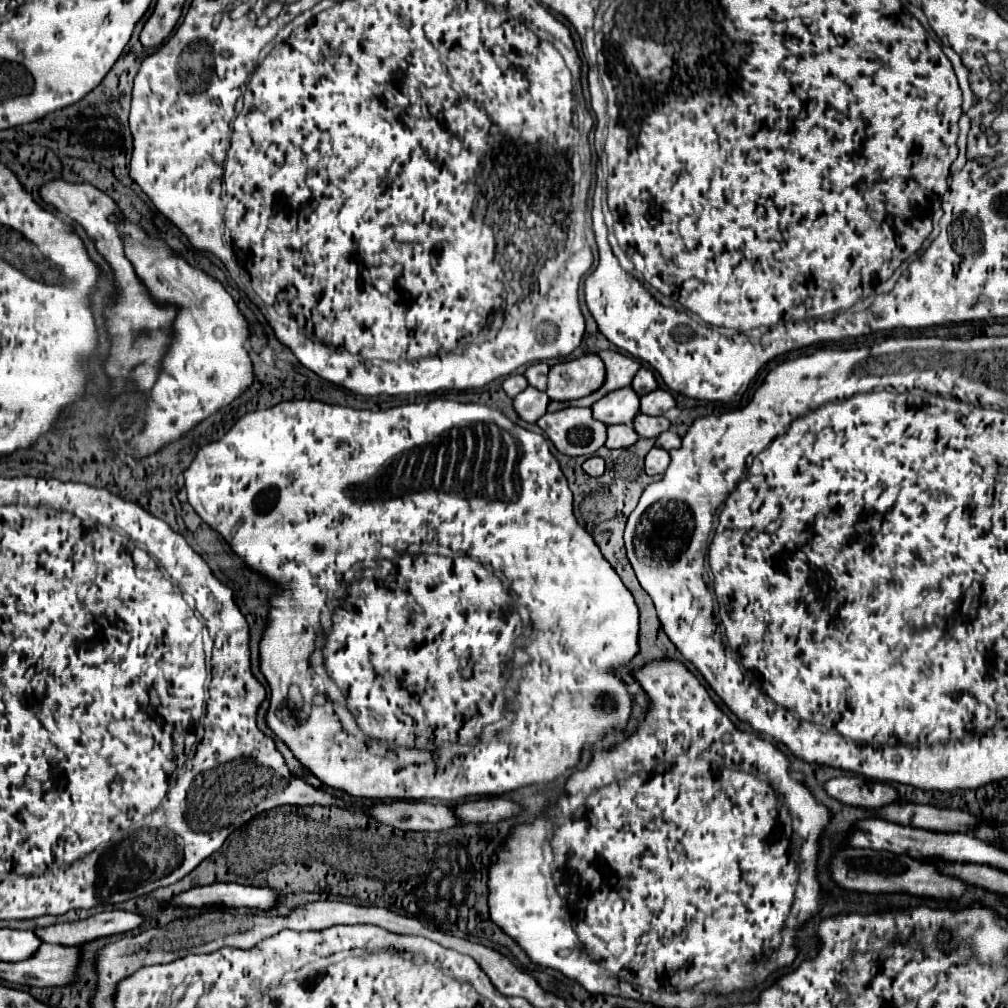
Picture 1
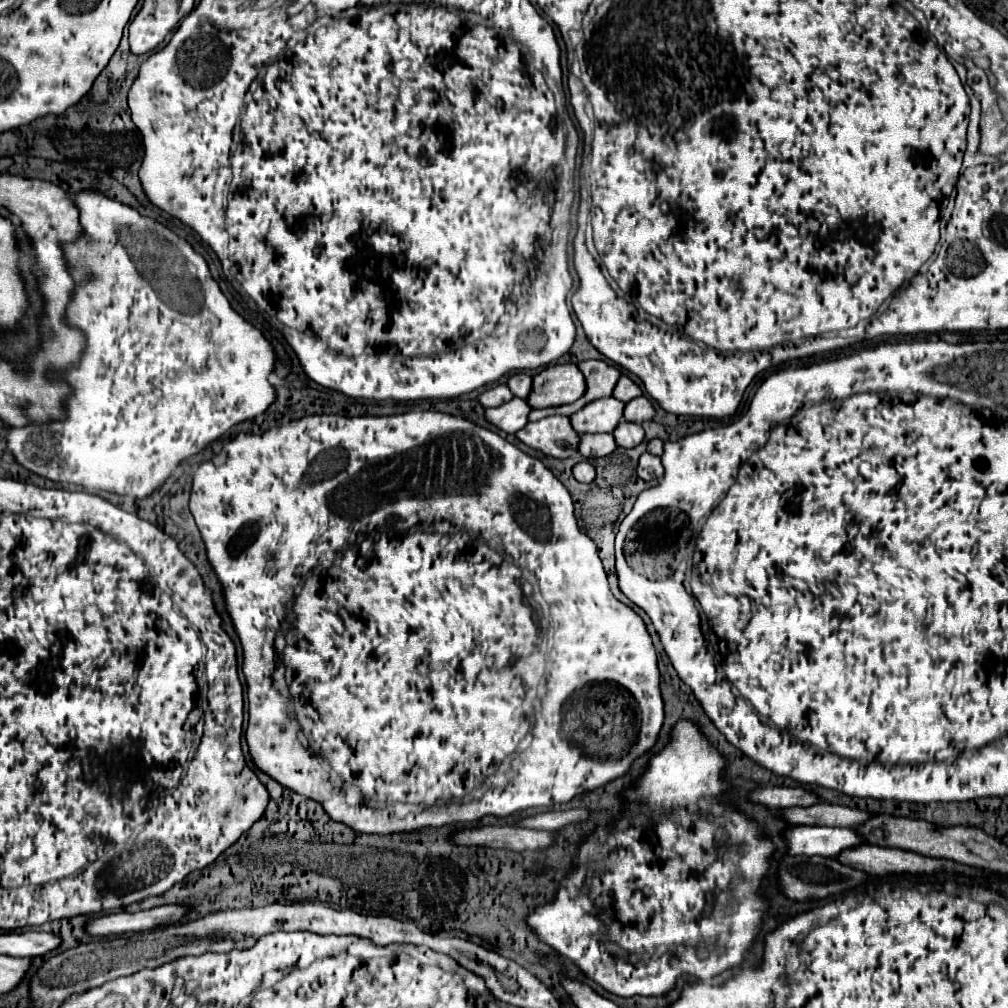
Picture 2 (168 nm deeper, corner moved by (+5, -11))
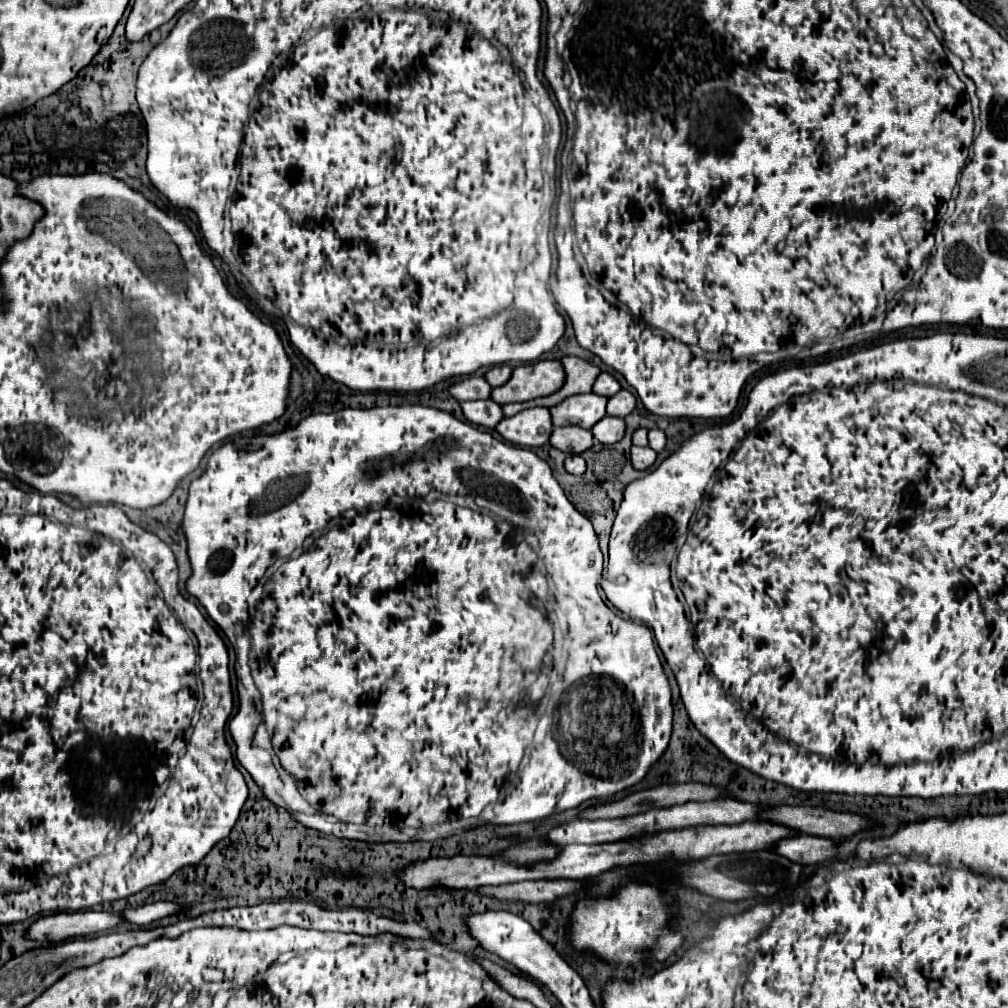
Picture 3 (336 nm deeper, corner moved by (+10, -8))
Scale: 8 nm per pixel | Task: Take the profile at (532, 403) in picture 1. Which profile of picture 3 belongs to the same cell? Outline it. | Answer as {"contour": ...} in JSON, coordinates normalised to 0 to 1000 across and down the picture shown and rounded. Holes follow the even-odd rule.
{"contour":[[[488,396],[486,398],[462,398],[462,400],[458,400],[458,408],[466,420],[478,422],[484,426],[492,424],[500,416],[498,402],[494,402]]]}

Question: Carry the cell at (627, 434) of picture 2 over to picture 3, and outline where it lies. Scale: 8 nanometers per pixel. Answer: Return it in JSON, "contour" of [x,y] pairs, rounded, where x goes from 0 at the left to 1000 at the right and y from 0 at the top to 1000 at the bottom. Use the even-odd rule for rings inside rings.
{"contour":[[[603,412],[597,418],[593,418],[593,422],[589,422],[589,426],[587,426],[589,436],[595,438],[595,439],[601,439],[601,441],[617,438],[619,428],[621,428],[619,416],[615,416],[615,414],[603,414]]]}

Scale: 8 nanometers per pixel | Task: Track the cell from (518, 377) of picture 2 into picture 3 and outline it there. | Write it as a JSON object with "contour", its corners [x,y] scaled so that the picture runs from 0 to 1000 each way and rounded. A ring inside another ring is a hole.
{"contour":[[[494,362],[482,370],[482,378],[486,378],[486,382],[490,384],[500,382],[502,378],[506,378],[506,374],[508,374],[508,364],[504,362]]]}

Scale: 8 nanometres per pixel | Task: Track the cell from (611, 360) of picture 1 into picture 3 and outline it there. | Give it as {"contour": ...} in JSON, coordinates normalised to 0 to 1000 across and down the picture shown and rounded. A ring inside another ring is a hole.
{"contour":[[[558,354],[556,358],[562,366],[562,382],[546,394],[536,394],[536,396],[530,396],[530,398],[500,402],[502,414],[508,414],[510,410],[516,410],[516,408],[528,406],[528,404],[550,404],[550,402],[558,400],[562,394],[567,394],[567,392],[573,392],[573,390],[587,390],[589,378],[597,370],[595,364],[583,360],[575,354]]]}

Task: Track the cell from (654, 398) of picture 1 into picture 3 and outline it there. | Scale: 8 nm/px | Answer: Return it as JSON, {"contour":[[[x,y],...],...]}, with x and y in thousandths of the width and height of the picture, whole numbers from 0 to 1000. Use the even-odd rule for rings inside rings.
{"contour":[[[615,388],[603,396],[601,410],[609,414],[621,414],[631,406],[631,394],[625,388]]]}

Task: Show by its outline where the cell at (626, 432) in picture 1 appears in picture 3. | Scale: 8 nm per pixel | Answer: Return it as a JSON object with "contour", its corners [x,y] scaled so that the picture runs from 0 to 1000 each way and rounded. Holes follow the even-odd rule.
{"contour":[[[550,424],[546,441],[565,451],[577,451],[589,441],[589,432],[587,428],[573,424]]]}

